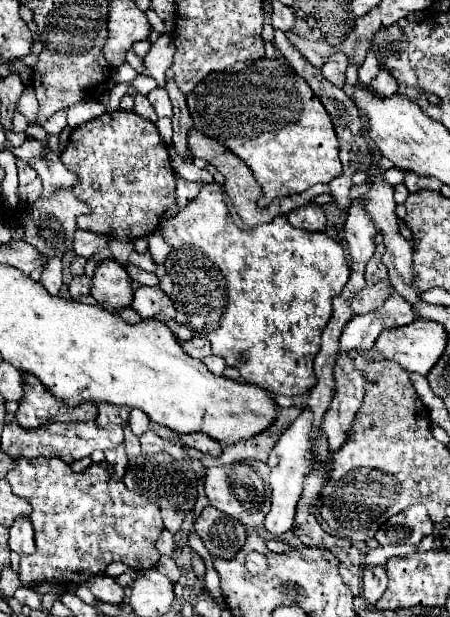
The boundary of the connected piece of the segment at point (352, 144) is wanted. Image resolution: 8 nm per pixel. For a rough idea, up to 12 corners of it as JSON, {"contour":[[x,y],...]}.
{"contour":[[285,36],[273,44],[323,102],[339,142],[343,174],[329,182],[341,210],[351,176],[371,162],[357,106],[325,80]]}

